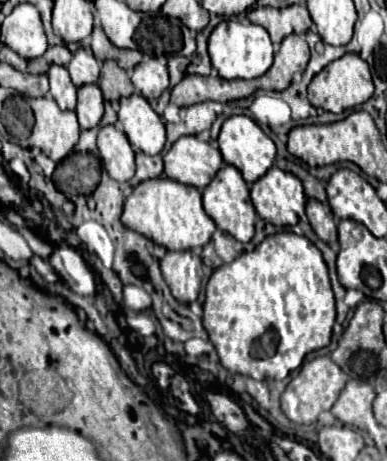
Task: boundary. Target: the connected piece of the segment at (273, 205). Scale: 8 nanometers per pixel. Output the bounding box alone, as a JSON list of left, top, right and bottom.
[251,166,305,226]

